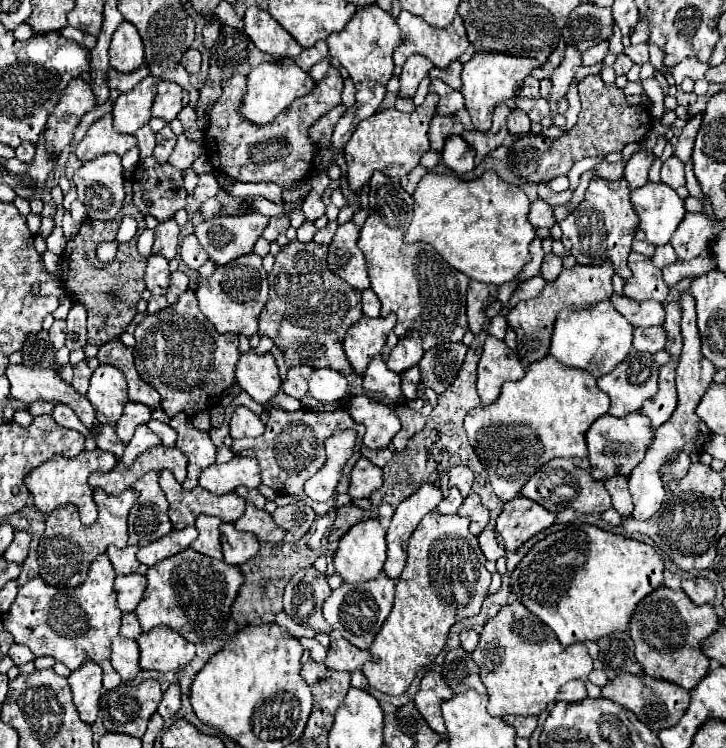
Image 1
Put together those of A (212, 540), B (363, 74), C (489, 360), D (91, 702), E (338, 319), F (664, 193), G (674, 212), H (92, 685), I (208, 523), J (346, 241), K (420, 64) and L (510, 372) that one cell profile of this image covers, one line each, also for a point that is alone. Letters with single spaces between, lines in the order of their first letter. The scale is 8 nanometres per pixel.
A I
B
C L
D H
E
F G
J
K

